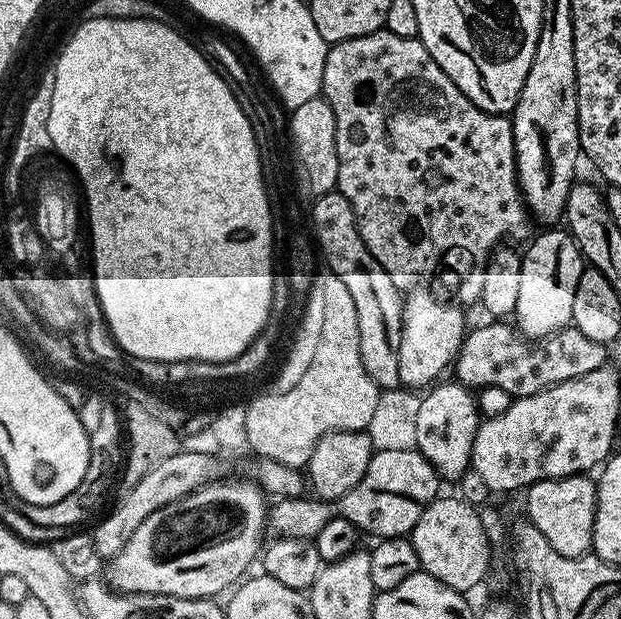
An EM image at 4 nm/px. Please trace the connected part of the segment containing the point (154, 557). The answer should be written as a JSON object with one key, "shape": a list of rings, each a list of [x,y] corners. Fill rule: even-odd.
{"shape":[[[220,478],[214,484],[206,484],[185,498],[149,514],[149,518],[145,518],[145,522],[133,530],[133,538],[125,542],[117,555],[110,557],[108,564],[111,565],[107,568],[106,576],[110,587],[120,594],[136,592],[206,600],[218,597],[218,592],[225,591],[227,587],[226,592],[238,585],[250,564],[260,555],[264,543],[263,532],[265,536],[269,524],[268,497],[258,484],[247,480]]]}

